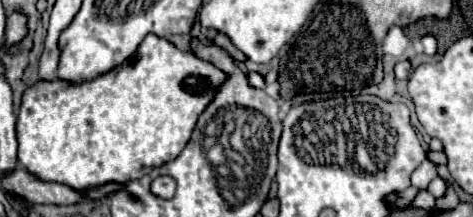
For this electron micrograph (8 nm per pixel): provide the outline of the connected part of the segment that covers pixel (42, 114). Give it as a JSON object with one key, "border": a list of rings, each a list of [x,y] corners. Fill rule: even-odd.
{"border":[[[147,35],[131,59],[93,81],[71,85],[55,79],[53,83],[39,81],[29,87],[17,115],[19,163],[43,181],[65,183],[79,191],[95,189],[109,181],[129,183],[173,161],[183,151],[199,115],[225,81],[227,73],[213,63],[199,59],[191,51],[177,49],[163,37]]]}

